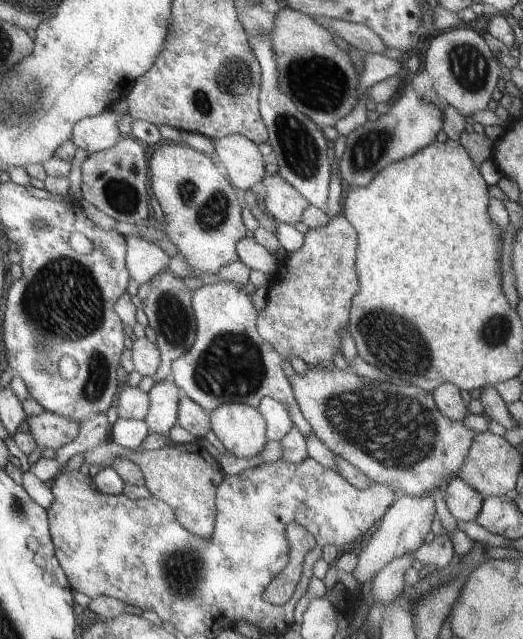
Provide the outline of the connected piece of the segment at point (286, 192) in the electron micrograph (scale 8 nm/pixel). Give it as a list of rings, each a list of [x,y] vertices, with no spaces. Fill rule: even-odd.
[[[276,173],[269,174],[262,182],[265,185],[263,203],[276,221],[291,225],[302,221],[304,211],[311,203],[293,185],[289,185],[289,181]]]

